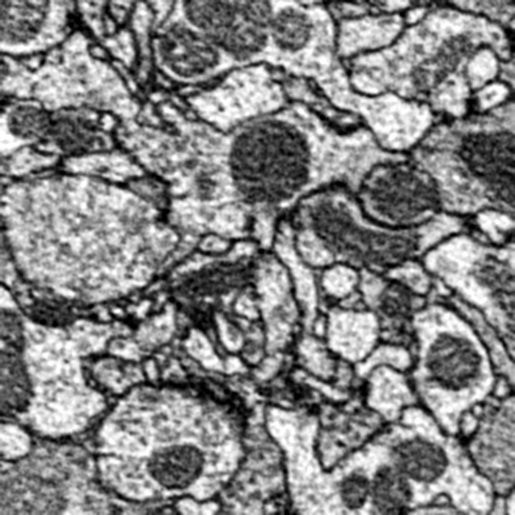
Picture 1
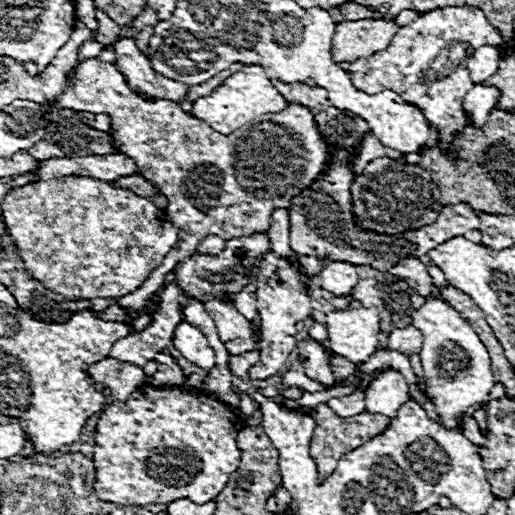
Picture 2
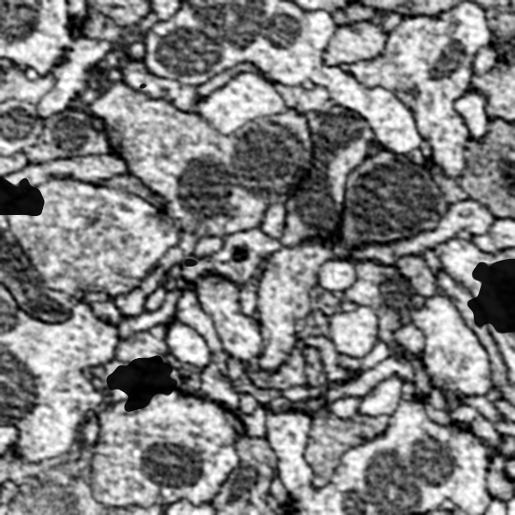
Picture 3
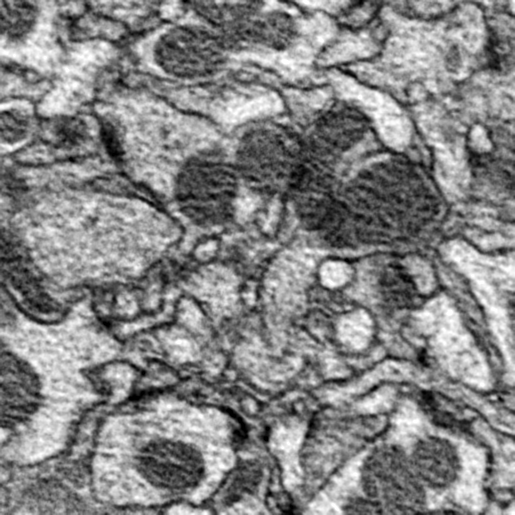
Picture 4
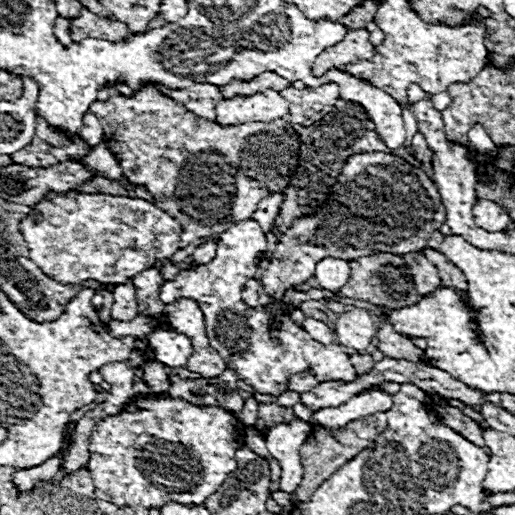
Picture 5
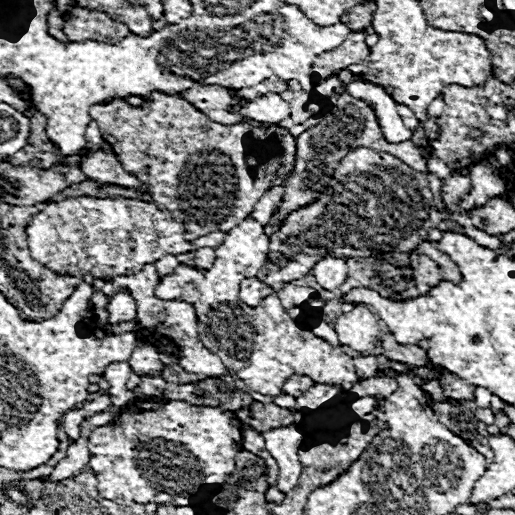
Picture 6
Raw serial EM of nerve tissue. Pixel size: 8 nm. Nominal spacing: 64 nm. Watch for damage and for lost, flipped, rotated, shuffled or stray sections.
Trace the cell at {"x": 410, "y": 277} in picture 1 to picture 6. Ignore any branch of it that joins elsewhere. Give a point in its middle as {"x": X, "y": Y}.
{"x": 426, "y": 273}

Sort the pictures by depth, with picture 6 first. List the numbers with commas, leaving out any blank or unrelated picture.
6, 5, 4, 3, 2, 1

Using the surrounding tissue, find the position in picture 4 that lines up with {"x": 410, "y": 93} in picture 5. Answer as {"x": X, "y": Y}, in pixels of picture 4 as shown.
{"x": 410, "y": 93}

